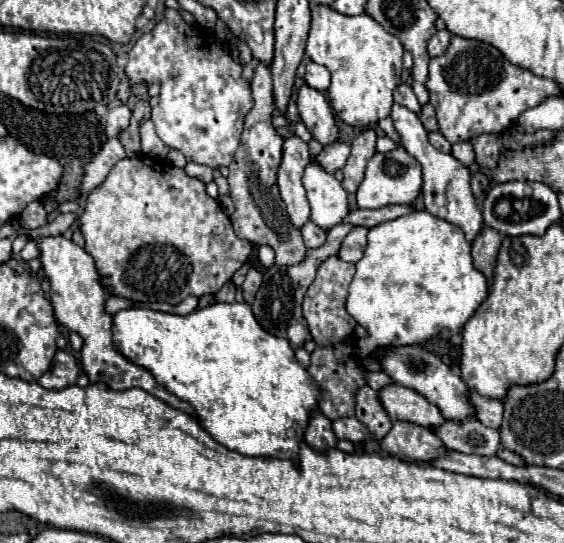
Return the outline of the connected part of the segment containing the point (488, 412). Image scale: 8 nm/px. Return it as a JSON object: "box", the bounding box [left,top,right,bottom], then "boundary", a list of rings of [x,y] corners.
{"box":[470,391,504,431],"boundary":[[[470,391],[470,401],[476,407],[476,419],[480,423],[484,423],[486,427],[492,427],[492,429],[498,431],[500,423],[502,423],[502,415],[504,415],[502,401],[486,399],[486,397],[478,395],[476,391]]]}

